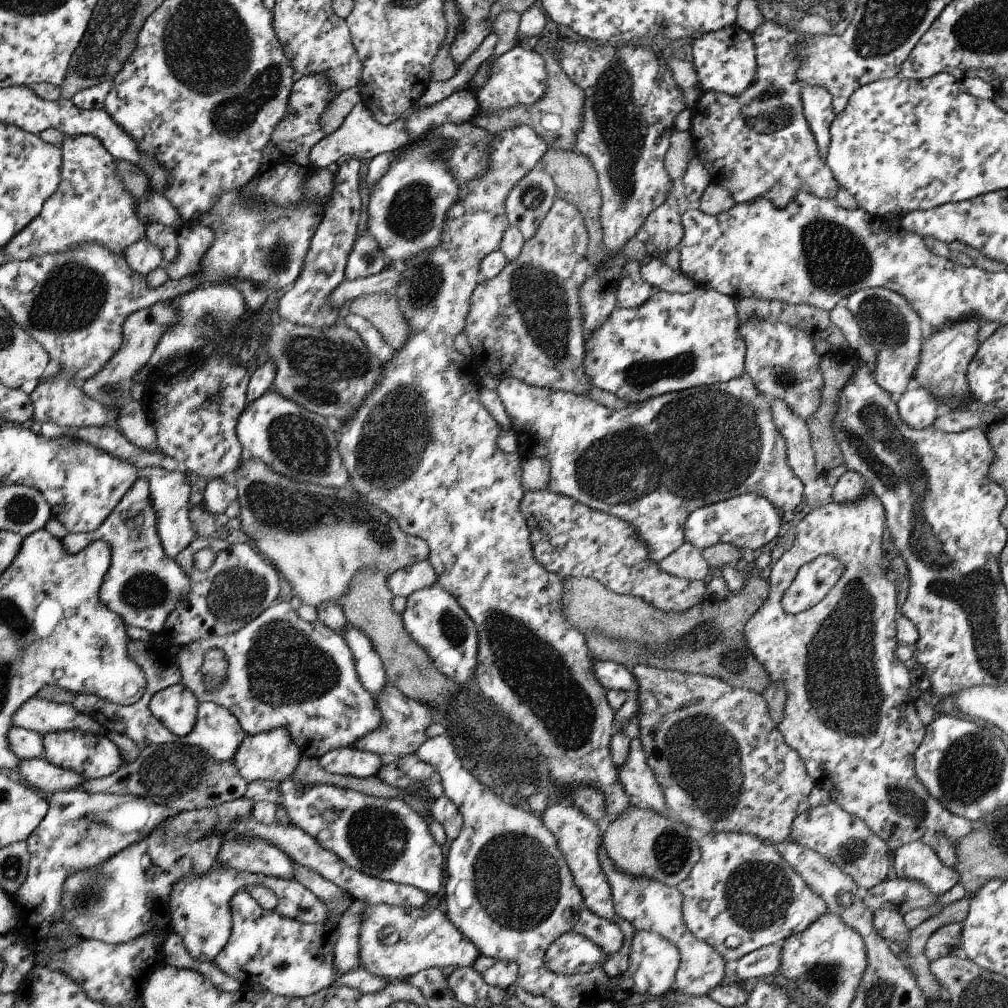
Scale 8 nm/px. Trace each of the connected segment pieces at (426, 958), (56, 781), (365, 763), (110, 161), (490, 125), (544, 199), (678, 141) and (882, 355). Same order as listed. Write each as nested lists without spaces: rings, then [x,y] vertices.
[[[365,904],[360,930],[361,966],[371,973],[386,977],[389,984],[404,982],[410,975],[430,967],[450,971],[456,967],[472,967],[479,956],[475,944],[464,937],[439,909],[405,909],[385,904]]]
[[[44,757],[21,760],[18,768],[14,771],[18,774],[20,780],[24,780],[34,788],[53,794],[58,791],[79,788],[86,780],[77,772],[57,767]]]
[[[340,747],[328,751],[319,758],[319,763],[329,773],[338,775],[358,776],[360,779],[376,777],[386,759],[376,753],[356,749],[354,747]]]
[[[64,136],[61,144],[62,166],[61,181],[56,192],[46,199],[42,212],[10,243],[4,247],[5,253],[16,260],[23,261],[55,253],[64,249],[75,247],[80,243],[98,241],[108,247],[113,253],[126,252],[137,240],[146,239],[148,224],[144,224],[134,213],[135,199],[125,189],[121,175],[117,172],[116,158],[104,148],[104,145],[93,136]]]
[[[546,44],[539,47],[531,45],[531,48],[543,56],[544,64],[547,67],[547,91],[544,91],[544,96],[529,105],[516,105],[491,113],[480,110],[474,116],[473,124],[489,133],[497,133],[520,124],[522,126],[527,124],[545,140],[548,147],[572,151],[575,148],[576,131],[582,124],[583,108],[587,100],[586,93],[564,72],[554,50],[547,48]]]
[[[539,166],[520,179],[507,196],[509,224],[516,227],[527,241],[553,207],[556,186],[553,178]]]
[[[674,130],[670,138],[670,146],[665,154],[665,169],[669,177],[675,181],[684,176],[694,152],[693,138],[690,131]]]
[[[886,287],[860,289],[845,299],[844,304],[859,324],[865,342],[872,344],[876,351],[872,367],[875,381],[892,397],[899,397],[913,385],[925,333],[921,318],[904,296]]]

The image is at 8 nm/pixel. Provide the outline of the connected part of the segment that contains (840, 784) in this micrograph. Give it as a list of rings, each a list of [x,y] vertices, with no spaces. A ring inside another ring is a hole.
[[[869,488],[869,492],[858,503],[836,504],[830,502],[824,506],[812,509],[802,520],[798,521],[796,526],[797,537],[794,544],[788,550],[784,551],[780,560],[772,566],[768,580],[769,595],[766,602],[748,620],[743,630],[743,638],[745,639],[747,651],[752,653],[752,656],[764,667],[772,682],[780,681],[784,684],[787,697],[784,703],[782,720],[777,724],[777,729],[782,733],[785,743],[802,757],[805,767],[815,780],[815,784],[822,787],[825,791],[828,791],[832,802],[841,806],[842,810],[864,820],[884,840],[889,846],[890,851],[893,852],[895,848],[902,846],[902,844],[920,841],[931,846],[936,851],[939,859],[947,867],[953,868],[957,863],[955,842],[960,837],[966,836],[973,829],[974,824],[946,810],[944,805],[940,804],[927,791],[927,788],[915,775],[915,750],[917,746],[920,746],[924,738],[925,726],[918,716],[914,705],[915,699],[910,692],[912,682],[910,681],[909,664],[900,662],[895,653],[899,643],[897,640],[896,585],[894,585],[893,577],[890,576],[887,561],[882,551],[882,536],[884,536],[884,528],[886,526],[883,504]],[[820,555],[832,555],[845,566],[841,577],[816,606],[795,615],[787,613],[781,603],[783,594],[792,584],[800,567],[817,559]]]

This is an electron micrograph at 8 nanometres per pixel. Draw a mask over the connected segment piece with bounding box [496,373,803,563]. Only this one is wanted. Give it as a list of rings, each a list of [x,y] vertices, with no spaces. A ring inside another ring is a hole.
[[[747,373],[744,376],[730,379],[725,383],[716,383],[699,387],[692,387],[675,393],[666,393],[641,404],[630,404],[626,408],[610,410],[586,395],[576,395],[571,392],[537,387],[529,385],[516,377],[508,377],[501,380],[496,388],[498,396],[504,404],[508,416],[512,419],[514,433],[518,436],[520,444],[530,442],[528,454],[546,459],[551,466],[550,482],[547,484],[547,492],[572,497],[582,504],[588,505],[596,511],[607,512],[628,521],[639,532],[641,539],[645,540],[651,559],[659,563],[671,552],[674,552],[681,544],[685,543],[684,523],[689,514],[695,509],[725,501],[733,496],[744,493],[756,493],[768,499],[778,510],[792,512],[802,502],[802,481],[792,472],[787,461],[787,448],[785,438],[776,428],[771,413],[770,399],[763,395],[754,384],[752,377]]]

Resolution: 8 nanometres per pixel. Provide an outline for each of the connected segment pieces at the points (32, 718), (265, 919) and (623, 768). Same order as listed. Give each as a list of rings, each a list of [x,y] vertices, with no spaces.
[[[36,695],[15,712],[14,724],[42,736],[51,732],[74,729],[105,734],[104,728],[92,720],[92,717],[78,712],[73,705],[49,701]]]
[[[243,891],[232,898],[230,909],[234,918],[230,942],[214,962],[243,987],[259,985],[277,995],[307,997],[335,982],[338,925],[300,922],[281,915],[279,909],[265,909]]]
[[[632,739],[626,760],[618,767],[617,779],[634,805],[668,815],[665,794],[648,766],[640,739]]]

